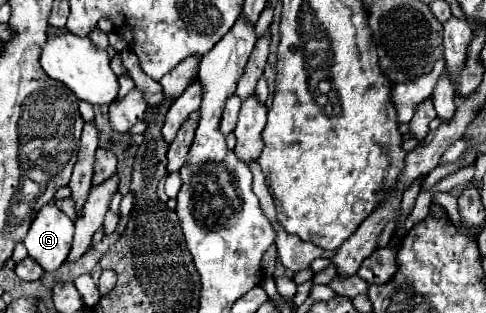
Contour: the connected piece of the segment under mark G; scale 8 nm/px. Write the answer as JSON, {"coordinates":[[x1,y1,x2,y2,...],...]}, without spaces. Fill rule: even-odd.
{"coordinates":[[54,203,44,205,32,221,24,245,28,255,44,269,56,271,68,257,74,237,74,223,56,209]]}

